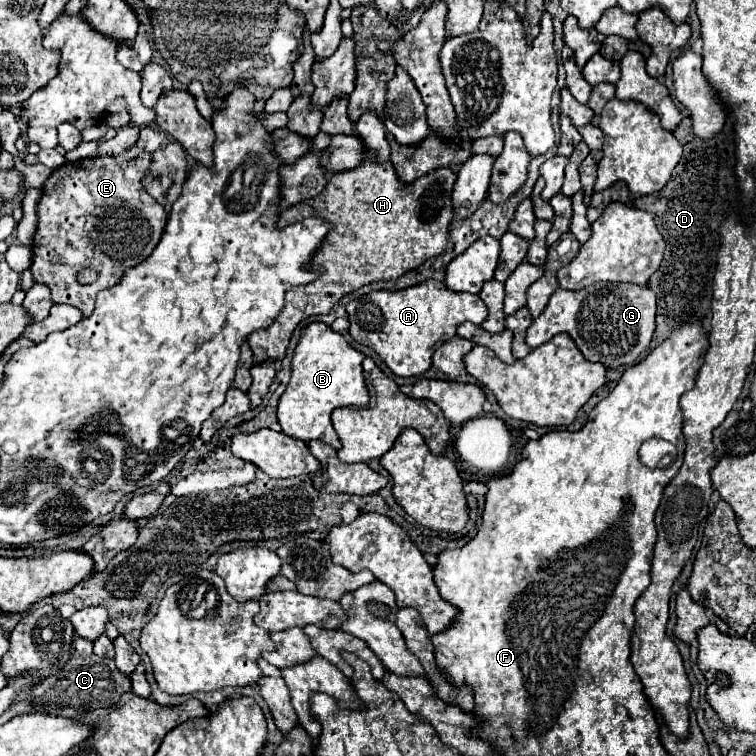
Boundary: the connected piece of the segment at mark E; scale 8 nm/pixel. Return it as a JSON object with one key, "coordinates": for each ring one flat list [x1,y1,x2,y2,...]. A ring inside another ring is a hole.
{"coordinates":[[142,127,140,139,134,145,134,149,128,149,126,153,120,153,118,157,94,157,94,159,80,159,74,163,64,163,48,177,42,189,42,199,36,209,38,225,36,225,36,235,32,239,30,271,32,271,34,283,42,283,50,289,50,297,54,303,74,305,82,311,84,317,90,317,94,311,96,293,102,289,114,287,118,281,122,281,126,269,136,267,154,251,154,247,162,239,168,213,158,201,154,201,142,189,142,177,146,175,146,169,150,167,152,153,160,149,162,145,168,145,166,133,162,133,158,127],[56,257,60,259,58,265,52,263],[84,267,90,267,98,273,98,279,90,285,76,283,76,273]]}

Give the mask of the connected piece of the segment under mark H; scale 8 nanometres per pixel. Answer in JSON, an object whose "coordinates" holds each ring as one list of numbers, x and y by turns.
{"coordinates":[[364,161,360,167,334,173,318,197,284,209,280,213,278,227,292,225,296,215,300,215,302,219,322,217,324,221,330,221,330,231,306,265,318,277,304,287,288,289,284,309,270,329,260,329,246,337,254,353,254,363,284,357,296,325,306,317,328,315,344,295,360,289,362,285,382,279,398,279,406,271,412,271,442,253,454,215,450,201,454,181,456,173,450,167,444,167,406,185,398,181,390,161,386,165,370,165]]}

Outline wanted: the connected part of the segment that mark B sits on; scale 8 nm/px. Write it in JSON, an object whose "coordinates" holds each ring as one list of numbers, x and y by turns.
{"coordinates":[[310,323,294,349,292,377,278,401,278,423,282,425,282,431,302,441,320,439,334,449,340,449,342,443,332,429,330,415,334,409,344,405,368,407,368,389,362,375,362,361,364,355,350,347,340,333,334,333,324,323]]}

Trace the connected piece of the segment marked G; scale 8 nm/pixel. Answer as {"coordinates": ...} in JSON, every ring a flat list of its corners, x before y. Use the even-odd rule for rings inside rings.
{"coordinates":[[598,283,582,291,556,289,544,313,532,321,526,343,534,349,558,333,568,333,588,361,598,361,604,367,632,365,652,341,654,315,656,297,646,285]]}

